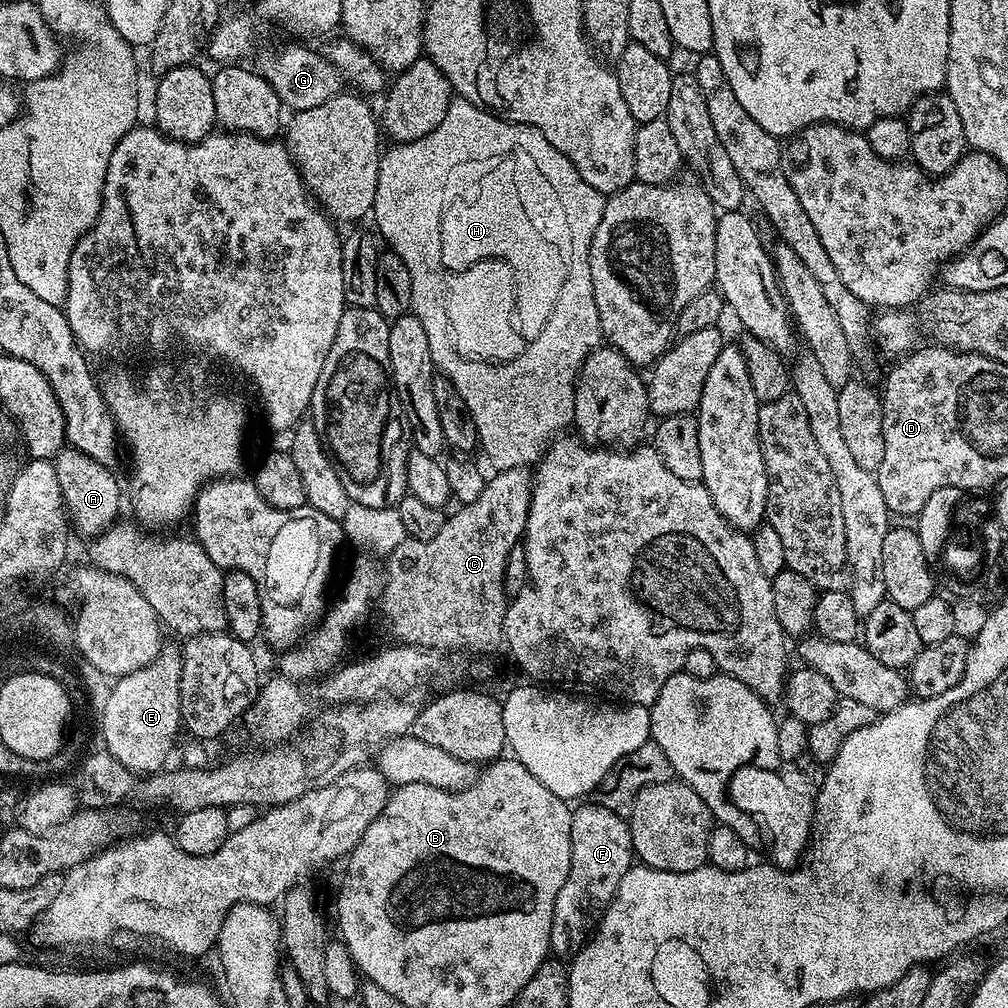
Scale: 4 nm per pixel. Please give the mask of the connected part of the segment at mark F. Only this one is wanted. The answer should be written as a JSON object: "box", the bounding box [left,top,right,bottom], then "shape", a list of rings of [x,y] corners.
{"box":[550,802,634,958],"shape":[[[589,802],[581,808],[572,808],[570,818],[570,874],[558,890],[554,914],[550,922],[551,955],[571,958],[587,945],[597,931],[608,905],[616,896],[618,886],[627,872],[634,867],[632,829],[623,816],[606,810],[601,804]]]}

